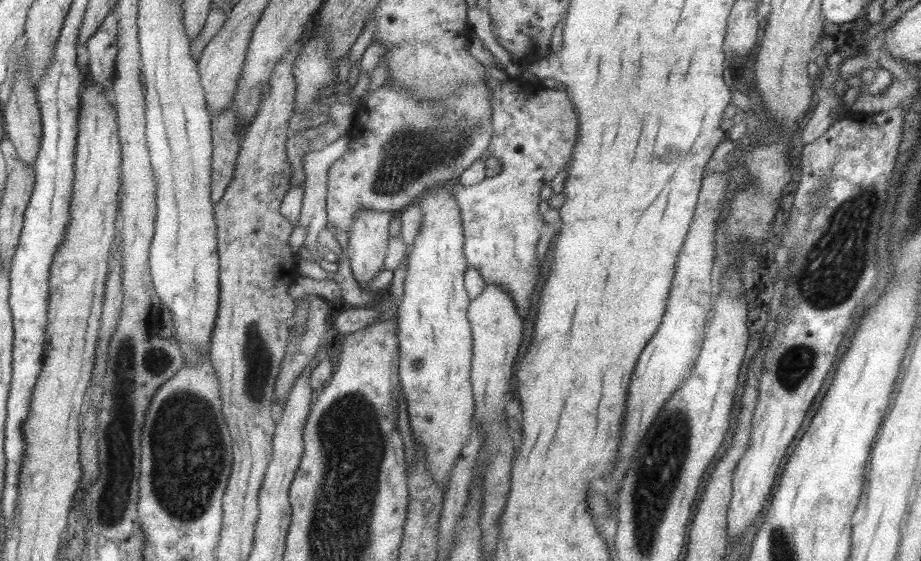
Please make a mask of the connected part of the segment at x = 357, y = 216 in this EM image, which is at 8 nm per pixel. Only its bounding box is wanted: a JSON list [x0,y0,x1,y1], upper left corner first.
[349,208,395,287]

